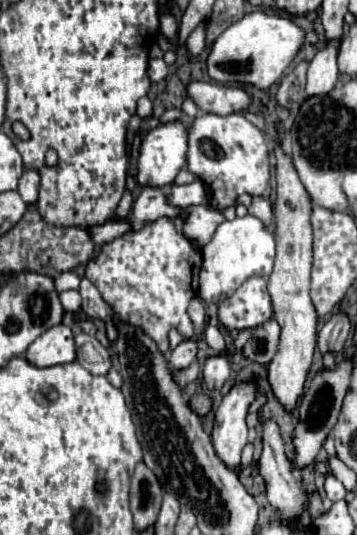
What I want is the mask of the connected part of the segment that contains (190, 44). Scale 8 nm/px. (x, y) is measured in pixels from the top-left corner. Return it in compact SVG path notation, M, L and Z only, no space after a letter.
M199 24L193 32L191 32L191 36L187 38L187 52L189 52L189 56L199 56L201 52L203 52L203 32L205 32L205 24Z

